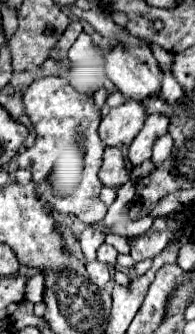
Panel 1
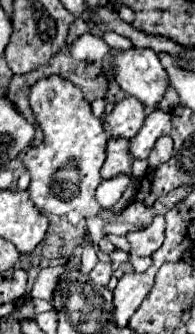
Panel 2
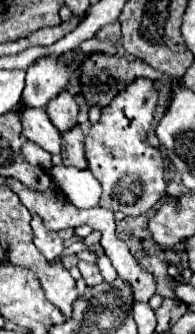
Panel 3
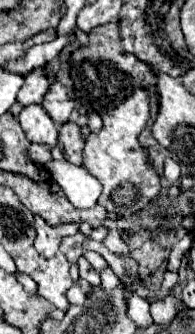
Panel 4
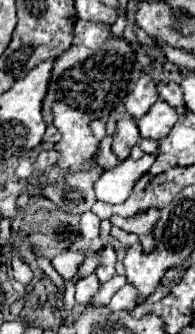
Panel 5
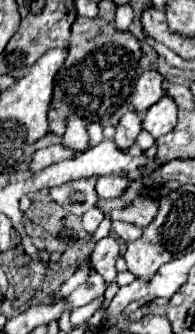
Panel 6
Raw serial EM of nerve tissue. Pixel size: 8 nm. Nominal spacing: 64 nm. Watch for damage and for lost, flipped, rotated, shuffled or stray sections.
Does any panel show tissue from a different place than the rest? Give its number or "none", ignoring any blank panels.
none

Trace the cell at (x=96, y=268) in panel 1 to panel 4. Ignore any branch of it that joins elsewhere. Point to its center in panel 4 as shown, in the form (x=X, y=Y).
(x=85, y=270)

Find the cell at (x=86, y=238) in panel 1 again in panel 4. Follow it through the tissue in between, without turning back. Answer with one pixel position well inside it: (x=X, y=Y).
(x=108, y=282)

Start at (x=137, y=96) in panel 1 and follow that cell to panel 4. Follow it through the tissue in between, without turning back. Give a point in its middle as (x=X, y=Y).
(x=34, y=85)

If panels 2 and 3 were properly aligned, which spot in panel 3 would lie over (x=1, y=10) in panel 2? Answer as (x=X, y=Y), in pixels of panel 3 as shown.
(x=193, y=10)

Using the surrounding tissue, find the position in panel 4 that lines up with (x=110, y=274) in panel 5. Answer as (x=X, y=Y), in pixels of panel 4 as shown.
(x=84, y=274)

